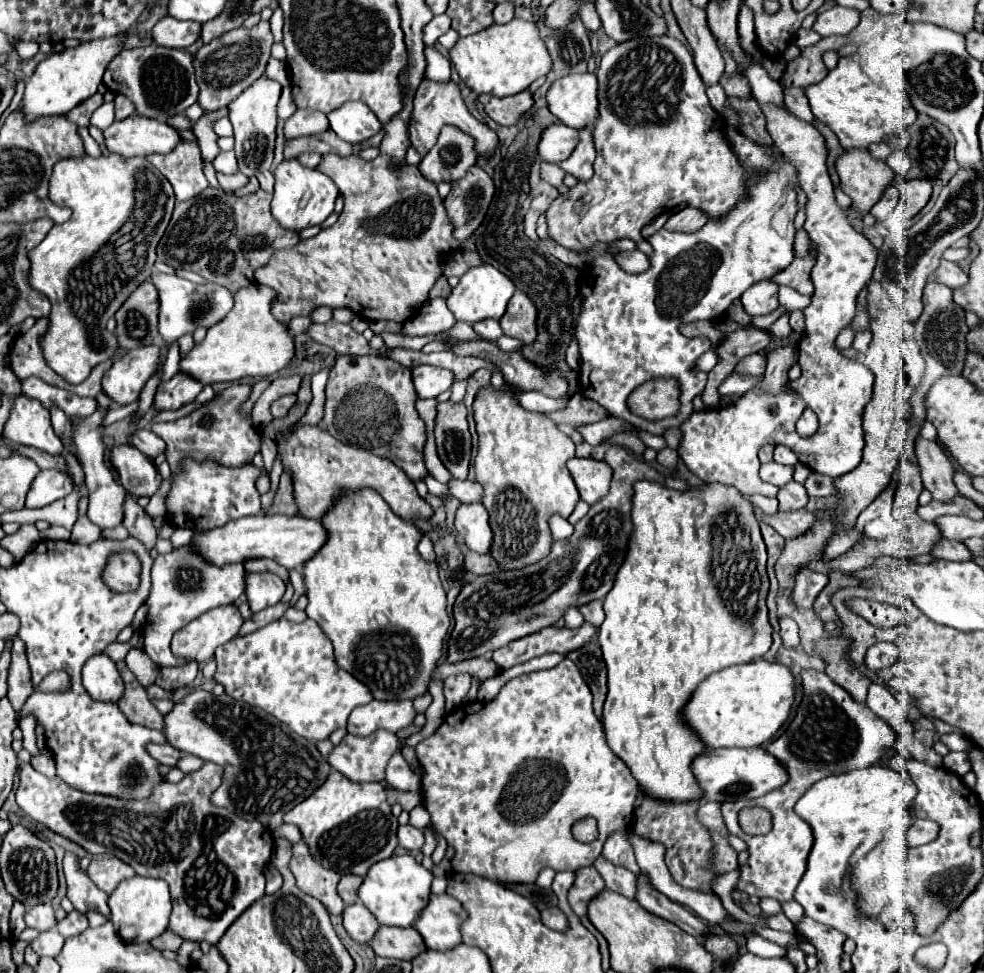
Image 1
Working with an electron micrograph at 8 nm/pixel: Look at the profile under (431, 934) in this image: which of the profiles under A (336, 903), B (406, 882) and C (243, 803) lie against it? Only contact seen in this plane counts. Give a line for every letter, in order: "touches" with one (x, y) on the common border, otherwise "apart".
A: apart
B: touches (421, 909)
C: apart

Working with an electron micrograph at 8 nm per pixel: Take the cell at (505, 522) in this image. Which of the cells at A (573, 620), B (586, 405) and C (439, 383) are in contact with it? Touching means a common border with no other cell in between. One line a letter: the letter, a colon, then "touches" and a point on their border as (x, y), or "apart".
A: apart
B: touches (553, 420)
C: apart

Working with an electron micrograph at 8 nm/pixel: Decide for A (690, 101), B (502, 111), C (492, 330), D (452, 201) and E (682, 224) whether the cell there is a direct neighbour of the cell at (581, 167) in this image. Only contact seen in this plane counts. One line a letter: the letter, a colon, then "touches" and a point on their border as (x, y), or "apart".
A: touches (594, 158)
B: apart
C: apart
D: apart
E: apart

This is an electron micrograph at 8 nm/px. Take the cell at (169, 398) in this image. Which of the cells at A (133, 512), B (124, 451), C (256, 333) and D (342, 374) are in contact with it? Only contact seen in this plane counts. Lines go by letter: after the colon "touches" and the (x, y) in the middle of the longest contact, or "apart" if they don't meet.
A: apart
B: apart
C: touches (191, 377)
D: apart

